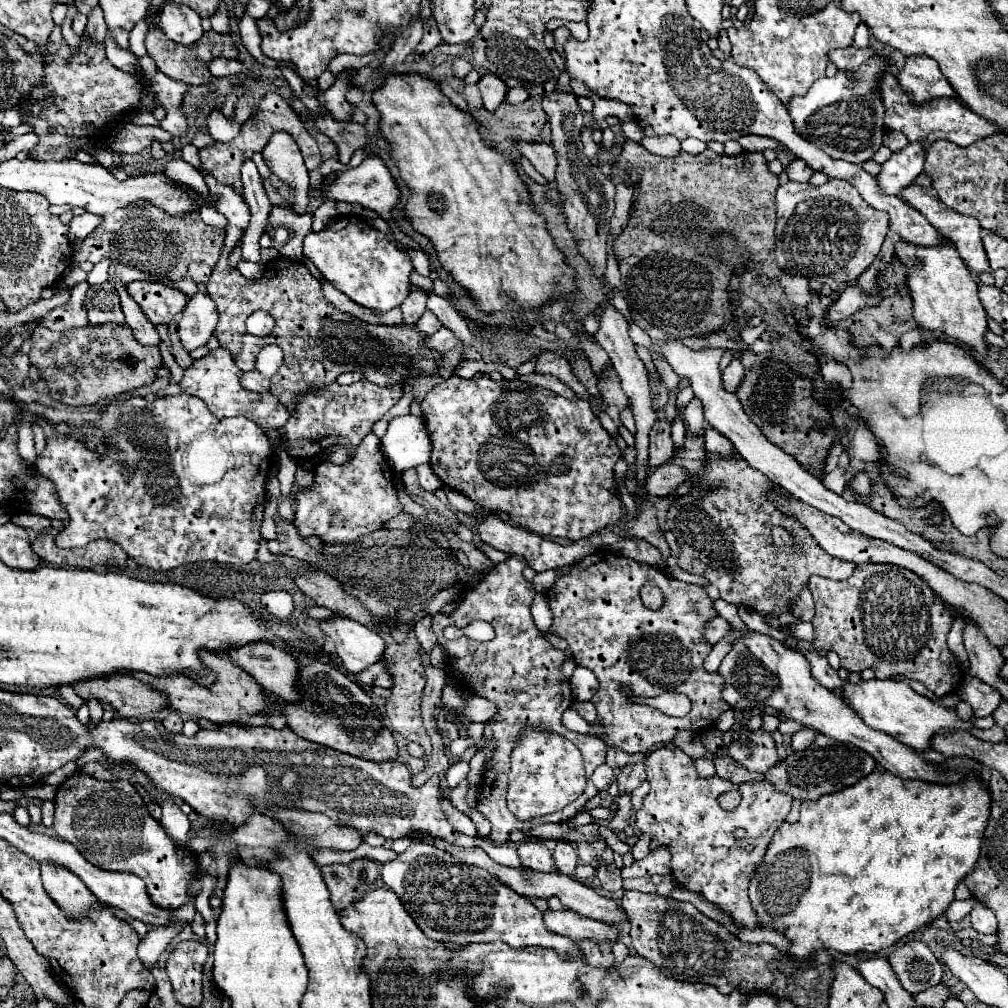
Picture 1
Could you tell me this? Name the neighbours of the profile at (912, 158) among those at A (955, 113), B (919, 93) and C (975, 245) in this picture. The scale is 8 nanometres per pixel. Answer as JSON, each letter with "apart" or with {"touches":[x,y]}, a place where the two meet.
{"A":{"touches":[920,141]},"B":"apart","C":{"touches":[905,186]}}

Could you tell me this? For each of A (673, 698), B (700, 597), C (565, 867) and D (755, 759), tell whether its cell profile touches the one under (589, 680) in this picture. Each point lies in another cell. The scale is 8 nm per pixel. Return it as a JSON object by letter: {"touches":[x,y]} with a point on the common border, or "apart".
{"A":"apart","B":{"touches":[594,674]},"C":"apart","D":"apart"}

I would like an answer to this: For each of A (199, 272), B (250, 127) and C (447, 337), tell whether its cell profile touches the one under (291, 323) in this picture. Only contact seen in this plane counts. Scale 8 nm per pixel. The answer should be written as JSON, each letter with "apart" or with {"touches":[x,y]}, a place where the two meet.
{"A":{"touches":[210,275]},"B":{"touches":[223,183]},"C":{"touches":[427,348]}}

